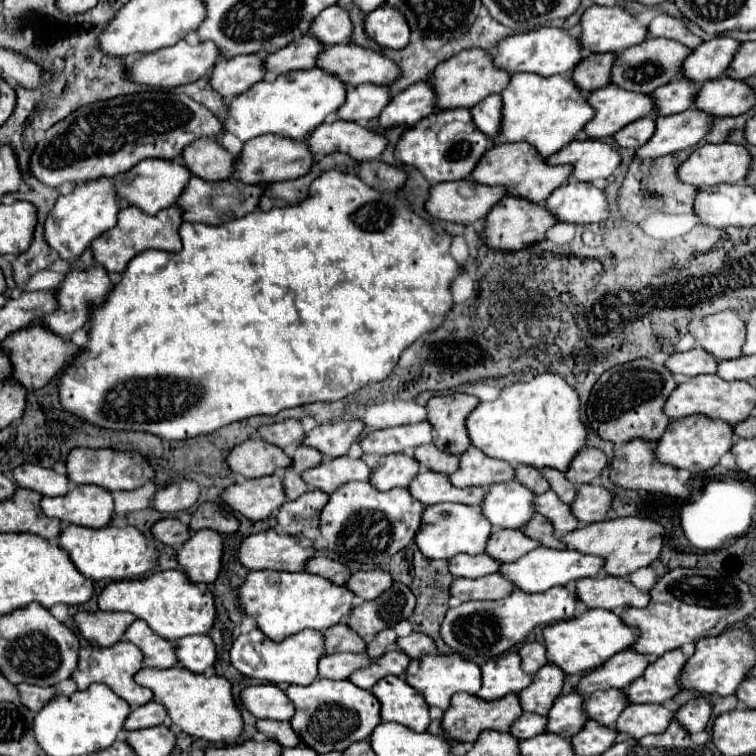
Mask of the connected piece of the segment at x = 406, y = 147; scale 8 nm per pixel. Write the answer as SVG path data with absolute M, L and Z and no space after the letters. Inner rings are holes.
M450 109L424 117L424 129L420 129L418 125L406 129L396 143L394 157L398 163L416 167L426 181L436 185L440 181L466 179L476 167L482 153L486 153L492 145L494 143L490 141L490 137L484 139L484 133L472 123L470 109Z

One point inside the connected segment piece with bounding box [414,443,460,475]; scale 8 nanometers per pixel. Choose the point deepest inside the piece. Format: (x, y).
(430, 455)

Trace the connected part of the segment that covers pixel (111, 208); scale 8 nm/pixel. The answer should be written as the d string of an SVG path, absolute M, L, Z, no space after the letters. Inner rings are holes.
M100 179L76 185L72 193L58 197L54 209L50 211L44 223L44 239L48 247L60 255L60 259L66 261L76 259L96 237L100 237L104 231L116 225L116 213L118 213L118 201L112 179Z

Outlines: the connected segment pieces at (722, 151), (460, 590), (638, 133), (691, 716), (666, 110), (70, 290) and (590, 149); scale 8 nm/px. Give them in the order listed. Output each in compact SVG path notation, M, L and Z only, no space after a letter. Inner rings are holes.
M702 145L678 167L678 179L696 189L720 183L742 183L750 167L750 153L742 145Z
M492 573L480 579L456 579L450 587L450 593L458 597L460 601L472 601L472 599L502 599L510 591L514 591L514 583L506 577Z
M642 117L640 121L634 121L626 127L622 127L618 133L614 133L614 143L618 147L630 147L630 149L636 149L636 147L642 147L654 133L656 129L656 123L652 117Z
M696 697L686 705L678 707L676 721L690 733L698 733L706 729L710 715L712 715L712 703L706 697Z
M676 79L676 81L670 81L670 85L658 87L650 95L654 101L652 117L674 115L674 113L682 113L690 109L694 95L696 95L696 87L686 79Z
M100 265L84 269L84 271L70 271L62 283L56 287L56 301L58 301L58 309L54 313L46 313L46 317L40 317L40 325L44 329L48 329L50 333L56 333L60 337L64 335L72 335L74 331L82 329L88 321L88 311L92 305L100 303L108 291L112 289L112 281L106 273L106 269L102 269Z
M574 141L546 159L548 165L572 165L572 177L582 183L608 179L620 165L620 155L610 143L602 141Z

